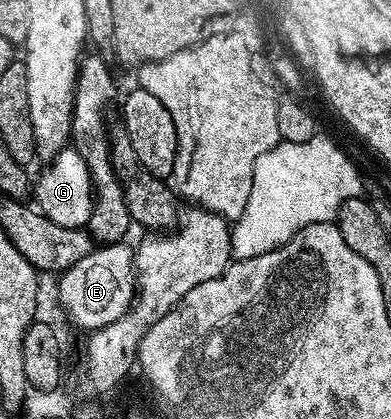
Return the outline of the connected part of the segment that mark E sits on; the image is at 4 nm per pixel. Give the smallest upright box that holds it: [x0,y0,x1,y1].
[58,243,137,332]

